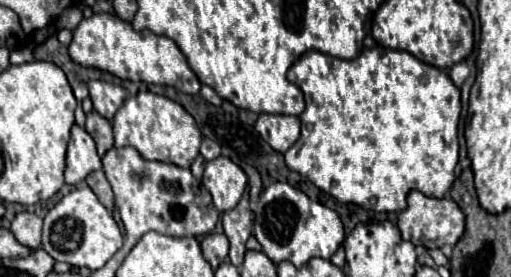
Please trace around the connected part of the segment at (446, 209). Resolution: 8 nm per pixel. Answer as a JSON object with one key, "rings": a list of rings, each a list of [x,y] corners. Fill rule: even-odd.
{"rings":[[[411,190],[407,198],[407,208],[399,214],[397,222],[403,240],[413,242],[415,246],[425,246],[427,250],[441,248],[445,244],[455,246],[465,234],[465,214],[451,198],[429,198],[419,190]]]}

